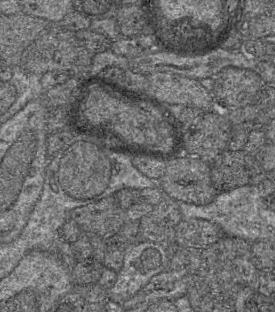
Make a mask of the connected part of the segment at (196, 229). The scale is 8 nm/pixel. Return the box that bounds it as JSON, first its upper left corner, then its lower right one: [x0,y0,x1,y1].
[175,219,224,250]

